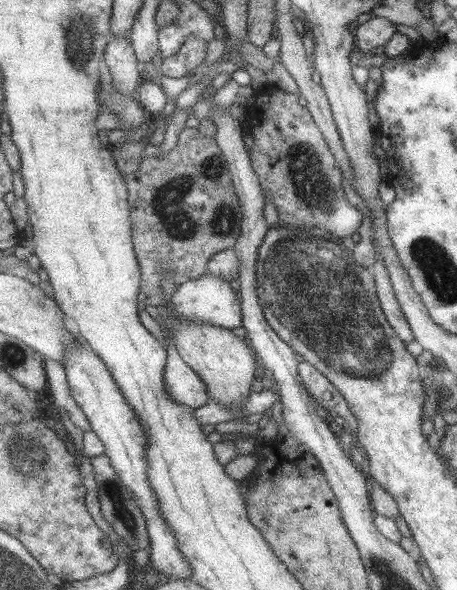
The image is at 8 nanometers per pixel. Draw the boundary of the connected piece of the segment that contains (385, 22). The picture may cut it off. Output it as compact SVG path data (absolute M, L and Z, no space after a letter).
M373 16L360 25L356 32L358 50L369 58L372 50L384 45L396 33L396 25L385 17Z

